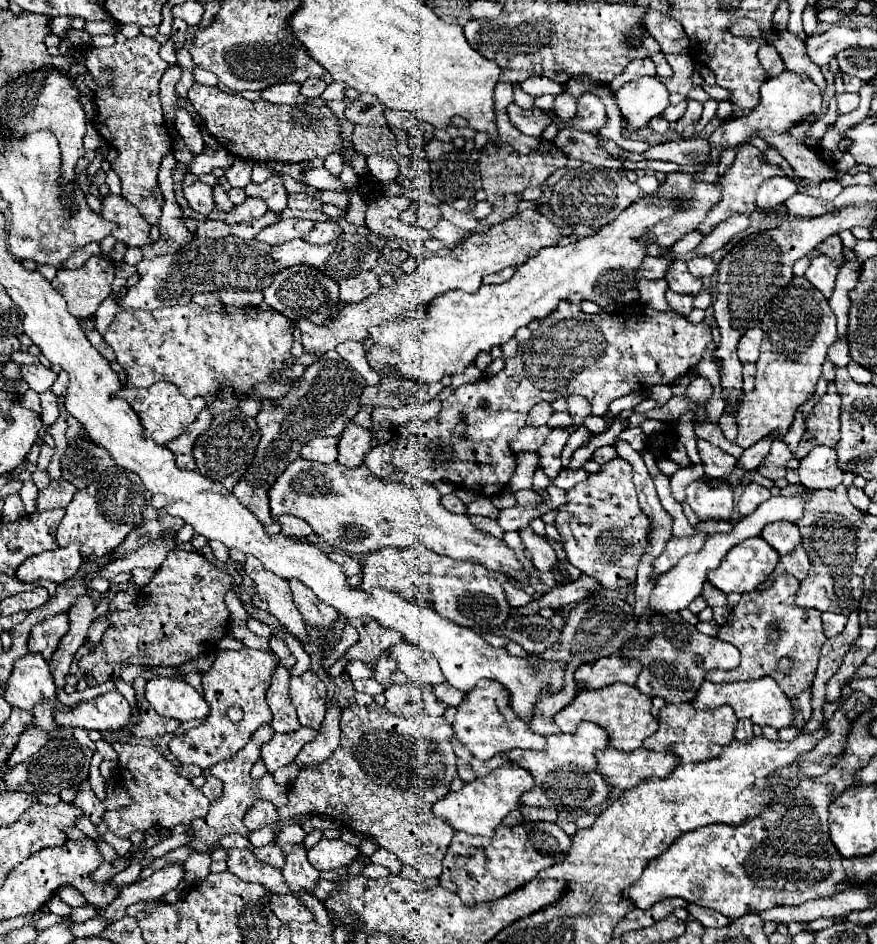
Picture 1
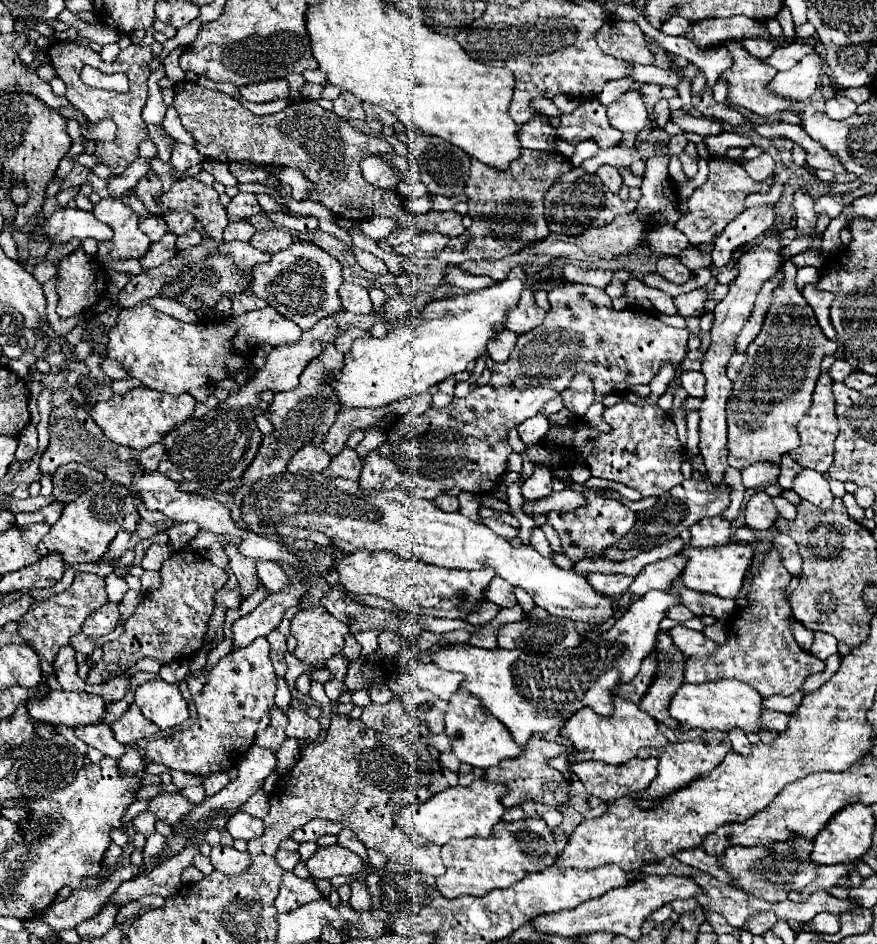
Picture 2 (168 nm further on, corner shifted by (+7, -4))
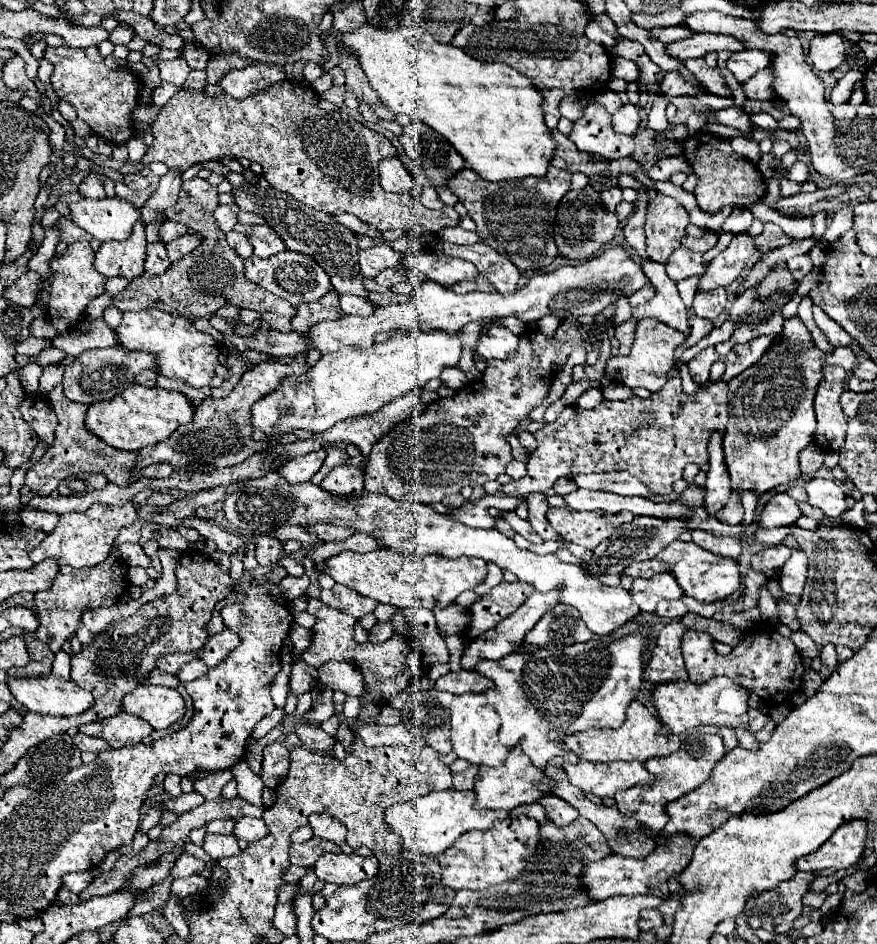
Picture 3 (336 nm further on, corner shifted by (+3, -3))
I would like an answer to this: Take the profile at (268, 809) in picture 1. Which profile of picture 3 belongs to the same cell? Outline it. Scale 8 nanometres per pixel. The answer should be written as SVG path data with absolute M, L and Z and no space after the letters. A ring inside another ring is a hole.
M238 817L236 819L236 827L234 827L234 835L238 839L244 839L248 843L252 841L260 841L268 835L268 827L262 819L256 817Z

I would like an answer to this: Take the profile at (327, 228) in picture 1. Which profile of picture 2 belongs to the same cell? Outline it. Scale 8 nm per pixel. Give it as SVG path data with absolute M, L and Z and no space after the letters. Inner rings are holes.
M298 240L286 250L272 254L268 264L254 268L252 292L254 296L266 300L284 318L298 324L302 330L310 330L318 320L340 312L338 288L342 284L342 264L338 264L320 246L308 240Z

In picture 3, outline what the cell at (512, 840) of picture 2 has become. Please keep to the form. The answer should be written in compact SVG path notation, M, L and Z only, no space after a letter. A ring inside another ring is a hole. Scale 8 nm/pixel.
M526 815L496 821L488 831L466 831L448 851L438 855L444 885L456 891L486 889L490 885L516 879L522 873L528 857L532 857L538 847L540 841L538 833L540 833L540 823L536 823Z

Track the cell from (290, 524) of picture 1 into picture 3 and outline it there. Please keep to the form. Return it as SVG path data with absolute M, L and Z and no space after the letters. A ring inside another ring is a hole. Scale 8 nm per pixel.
M314 525L314 527L306 526L309 531L314 531L320 541L344 541L346 537L350 537L354 531L352 529L342 529L336 525Z

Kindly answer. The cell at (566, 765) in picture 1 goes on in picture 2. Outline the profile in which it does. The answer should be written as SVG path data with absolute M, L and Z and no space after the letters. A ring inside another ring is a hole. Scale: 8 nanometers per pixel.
M532 736L526 746L524 746L524 754L518 756L518 758L512 758L512 760L502 760L498 766L492 766L486 770L486 778L490 782L502 782L508 786L508 794L502 796L502 804L506 808L512 808L512 806L520 806L524 800L534 800L534 802L542 802L542 804L548 804L548 806L554 806L554 808L560 808L564 804L570 802L572 794L570 794L570 786L572 786L572 780L564 778L564 774L560 774L558 770L554 770L548 760L558 756L558 754L576 754L576 748L572 746L564 746L564 744L558 744L558 742L548 742L544 738L538 738L538 736Z

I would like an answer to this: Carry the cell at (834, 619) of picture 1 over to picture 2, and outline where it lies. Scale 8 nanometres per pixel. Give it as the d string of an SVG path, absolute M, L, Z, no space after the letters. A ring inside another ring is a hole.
M814 632L814 644L812 644L810 652L812 652L816 658L826 660L828 656L832 656L832 654L838 652L836 646L838 646L838 642L836 642L834 636L828 636L826 632Z

